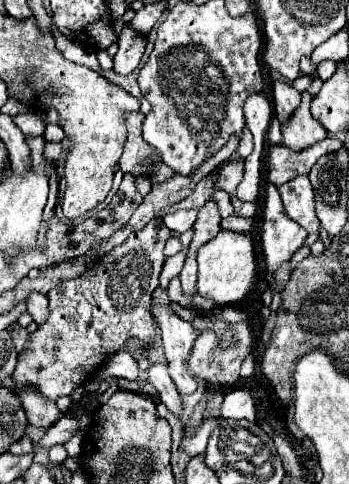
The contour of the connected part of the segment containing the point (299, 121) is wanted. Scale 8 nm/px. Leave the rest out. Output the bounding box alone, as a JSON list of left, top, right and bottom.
[282,92,326,152]

